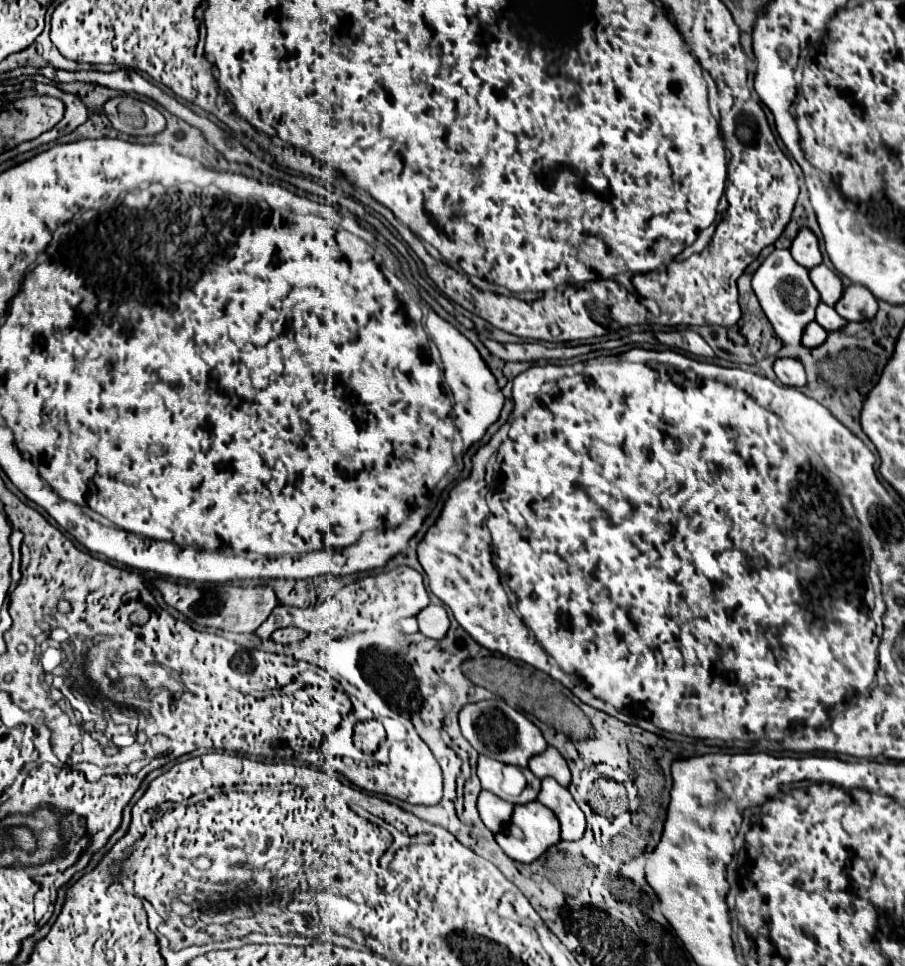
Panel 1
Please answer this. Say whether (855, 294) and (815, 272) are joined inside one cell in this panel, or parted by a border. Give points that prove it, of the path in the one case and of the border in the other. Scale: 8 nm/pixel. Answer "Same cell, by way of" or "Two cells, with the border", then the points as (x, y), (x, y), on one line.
Two cells, with the border (834, 307), (836, 306), (836, 303), (840, 300), (840, 297), (842, 297), (845, 288)

